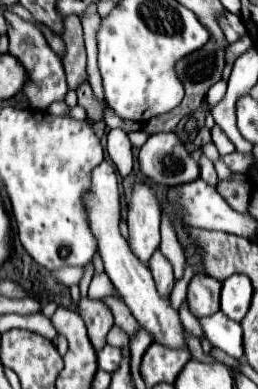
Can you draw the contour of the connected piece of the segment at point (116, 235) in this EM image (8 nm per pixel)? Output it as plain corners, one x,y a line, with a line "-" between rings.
102,161
98,167
94,167
92,187
86,195
86,205
88,205
88,215
90,215
90,227
98,239
98,249
100,249
100,255
104,261
106,275
110,277
116,291
120,293
120,297
128,305
130,313
136,317
140,327
144,327
144,329
148,329
148,333
152,333
154,343
162,343
164,347
172,347
172,349
178,349
178,347
188,349
184,325
178,317
178,311
172,309
170,297
160,297
160,293
156,293
156,287
154,287
154,281
152,281
148,267
144,267
140,261
136,261
126,239
118,231
118,221
120,221
118,179
116,179
114,167
108,161

